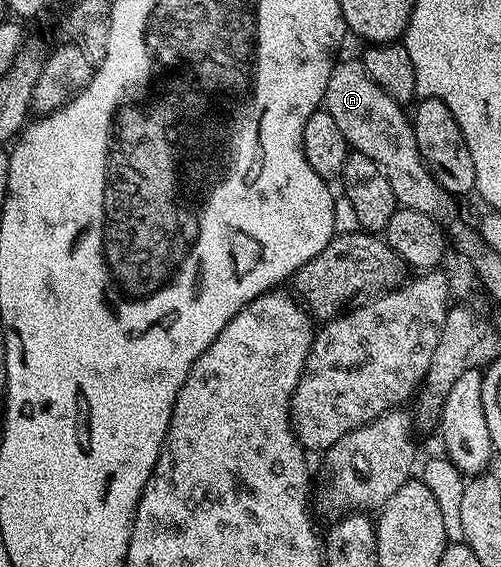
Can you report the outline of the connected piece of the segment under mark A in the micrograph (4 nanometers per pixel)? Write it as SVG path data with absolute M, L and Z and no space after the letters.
M337 62L326 85L323 106L330 117L334 117L338 129L342 129L346 141L355 150L370 157L382 169L382 173L386 173L386 181L390 181L390 189L394 189L399 206L426 213L437 221L443 220L443 215L454 203L453 196L443 191L438 181L434 181L430 169L422 161L405 108L368 76L363 62Z

